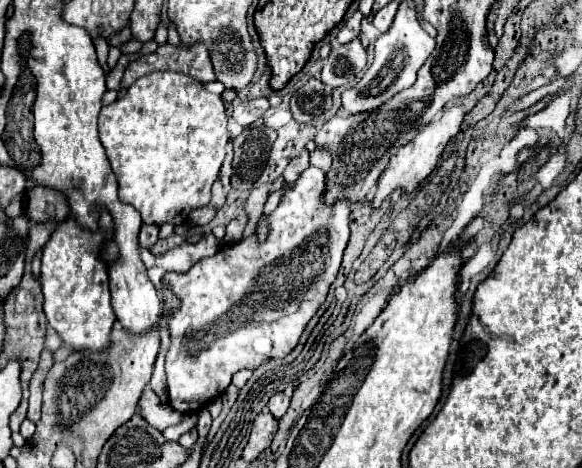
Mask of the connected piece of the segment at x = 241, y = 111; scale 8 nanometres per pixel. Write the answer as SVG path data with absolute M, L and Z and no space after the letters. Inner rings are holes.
M259 97L259 99L249 99L249 101L237 101L235 109L233 109L233 119L239 125L251 125L253 121L257 121L265 111L269 109L267 99Z

